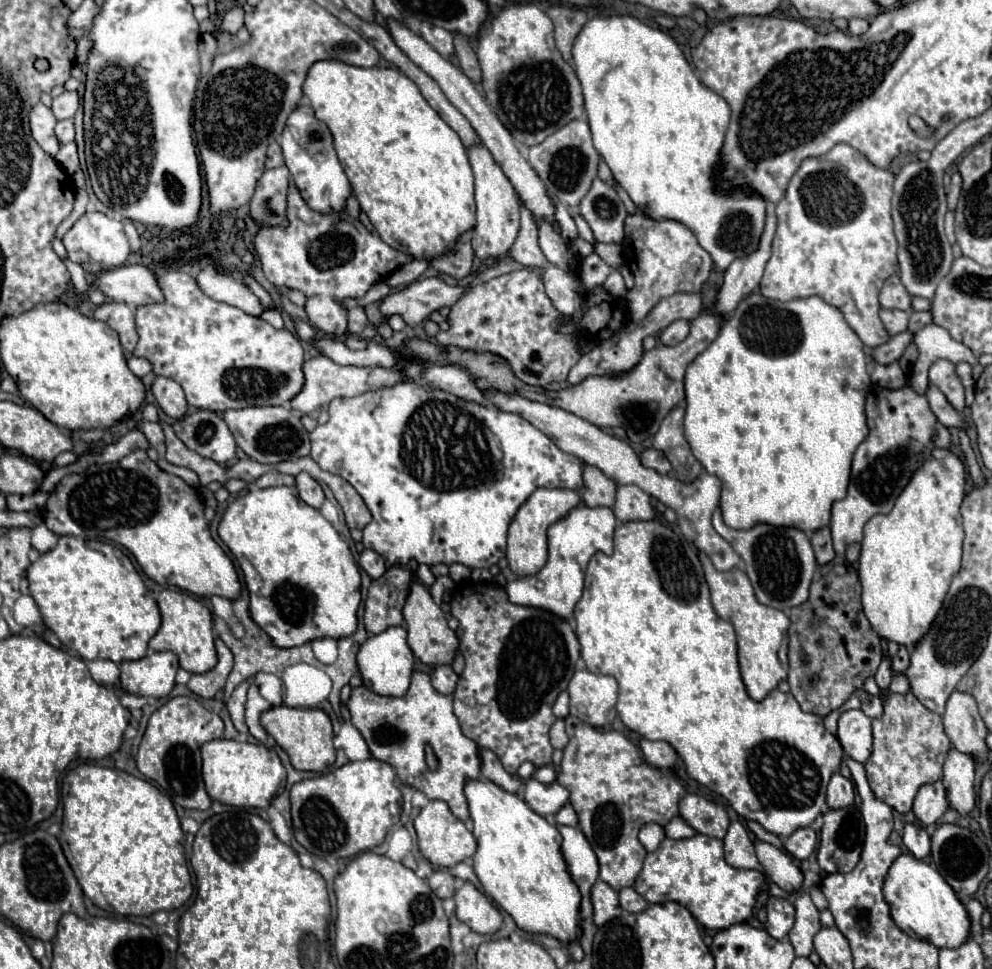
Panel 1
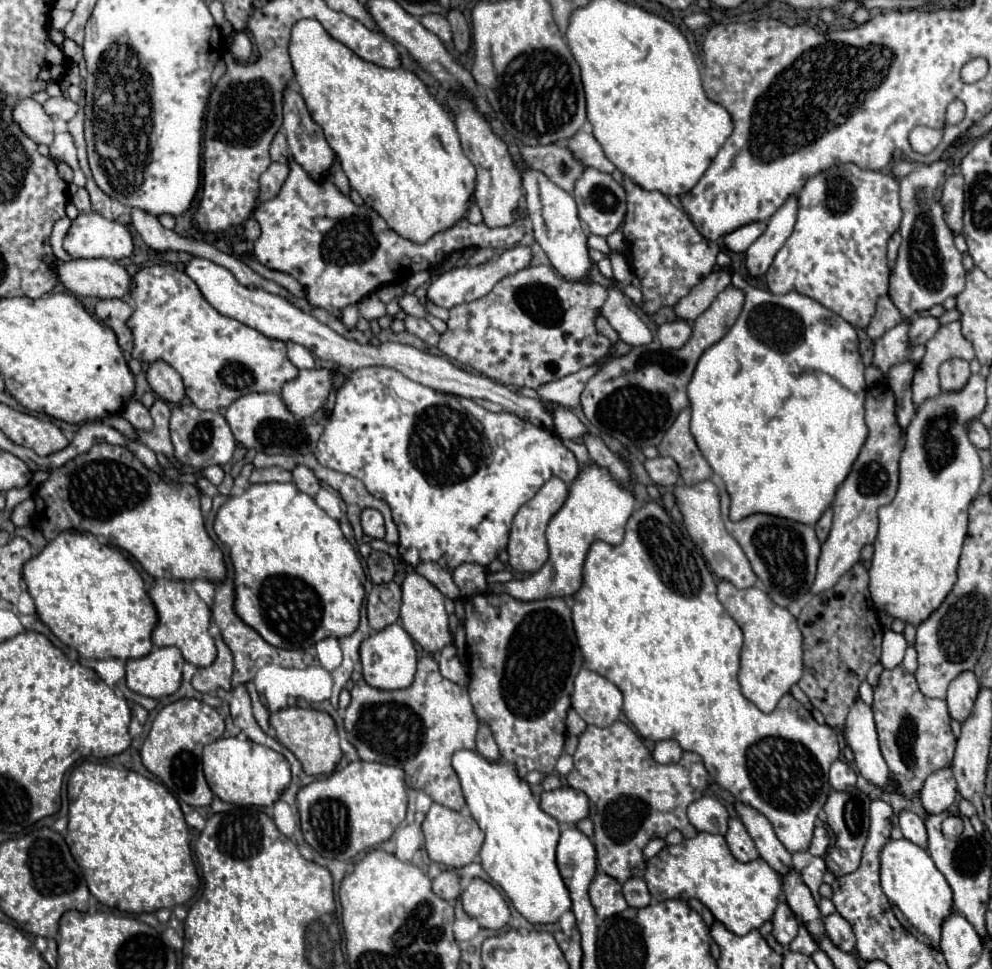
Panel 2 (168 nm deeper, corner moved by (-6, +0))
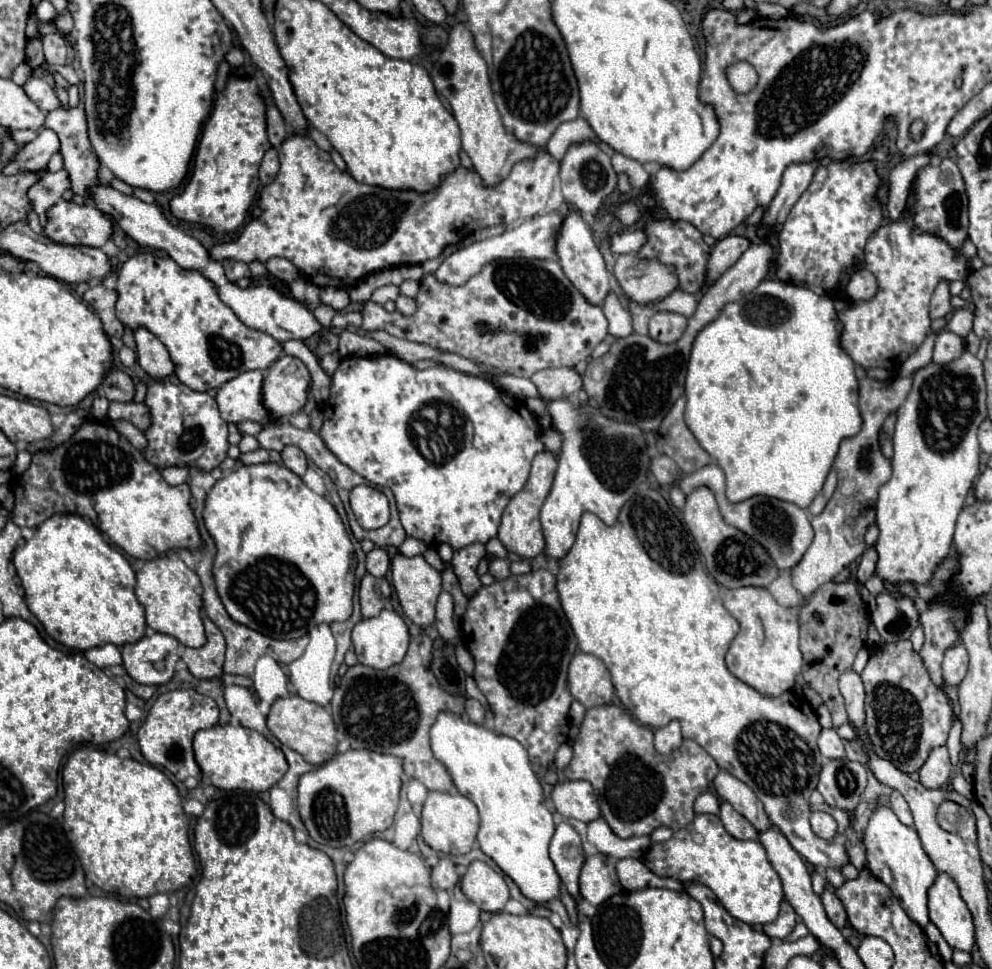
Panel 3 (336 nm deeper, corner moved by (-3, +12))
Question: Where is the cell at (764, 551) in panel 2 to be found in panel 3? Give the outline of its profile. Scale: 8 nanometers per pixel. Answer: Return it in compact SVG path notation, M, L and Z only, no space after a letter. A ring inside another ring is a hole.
M706 465L702 467L700 471L692 473L690 475L690 481L688 481L688 475L678 483L680 491L682 493L688 493L692 491L694 487L700 487L700 485L706 485L714 491L716 495L716 501L718 501L718 507L720 507L720 513L724 517L724 521L736 529L740 529L742 533L746 533L748 537L752 537L754 541L758 541L770 555L770 559L774 561L776 569L780 573L784 571L792 571L802 555L806 553L808 545L812 543L814 539L814 531L812 531L812 525L810 525L810 515L808 511L800 509L798 505L794 503L786 503L786 501L780 501L780 499L770 499L770 497L752 497L752 499L746 499L742 503L730 503L724 495L724 471L718 467L718 465Z

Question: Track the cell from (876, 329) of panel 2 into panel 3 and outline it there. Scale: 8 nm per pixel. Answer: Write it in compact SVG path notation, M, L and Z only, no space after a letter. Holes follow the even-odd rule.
M866 267L856 271L854 277L850 277L850 281L846 285L846 293L850 295L850 299L854 303L862 303L862 301L874 299L876 291L878 291L878 281Z

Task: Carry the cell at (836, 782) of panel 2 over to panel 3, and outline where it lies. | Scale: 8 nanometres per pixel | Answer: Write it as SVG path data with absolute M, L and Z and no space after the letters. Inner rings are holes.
M822 729L820 739L818 739L818 749L826 759L844 759L844 743L842 739L836 735L834 729Z

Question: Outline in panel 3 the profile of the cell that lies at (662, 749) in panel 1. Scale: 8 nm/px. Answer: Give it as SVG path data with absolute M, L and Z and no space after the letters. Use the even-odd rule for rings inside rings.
M670 721L666 727L654 731L654 747L662 755L670 755L674 749L680 747L680 743L682 743L682 735L678 721Z

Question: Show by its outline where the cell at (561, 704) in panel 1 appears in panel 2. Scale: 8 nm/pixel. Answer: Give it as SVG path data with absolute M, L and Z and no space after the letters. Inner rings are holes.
M569 709L569 715L567 715L567 733L569 735L581 735L585 729L587 729L585 721L573 709Z

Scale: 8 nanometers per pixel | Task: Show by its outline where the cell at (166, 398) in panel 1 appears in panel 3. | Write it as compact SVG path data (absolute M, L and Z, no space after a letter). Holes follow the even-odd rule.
M136 329L136 357L140 367L152 377L152 379L166 379L174 373L174 363L170 359L168 349L146 329Z

